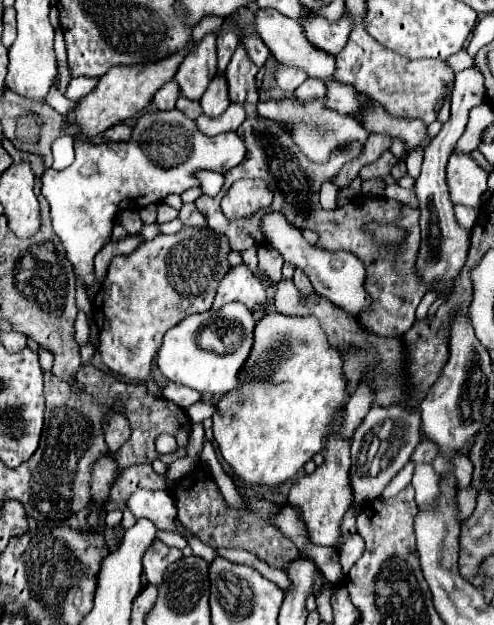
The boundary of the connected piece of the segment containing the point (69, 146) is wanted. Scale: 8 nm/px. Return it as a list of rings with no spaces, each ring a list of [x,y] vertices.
[[[61,136],[53,142],[53,168],[63,170],[73,162],[73,138]]]

